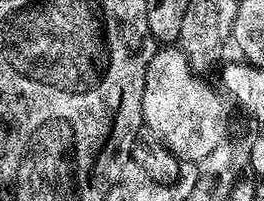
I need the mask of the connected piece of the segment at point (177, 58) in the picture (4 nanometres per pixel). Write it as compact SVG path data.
M178 46L157 47L154 58L150 58L150 66L146 66L142 90L143 127L161 140L182 162L188 160L201 162L219 143L222 143L226 135L224 108L220 105L221 93L219 91L216 93L204 80L207 79L194 71L188 61L188 55Z

